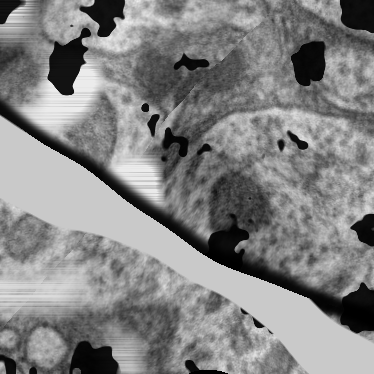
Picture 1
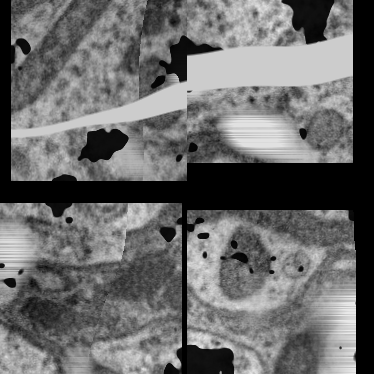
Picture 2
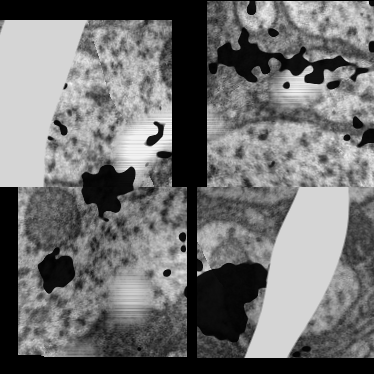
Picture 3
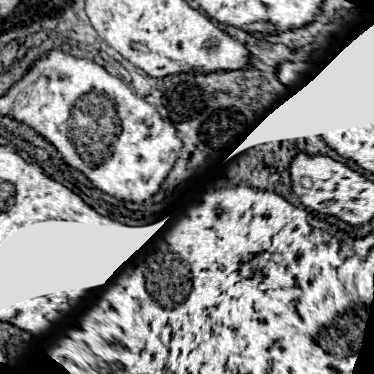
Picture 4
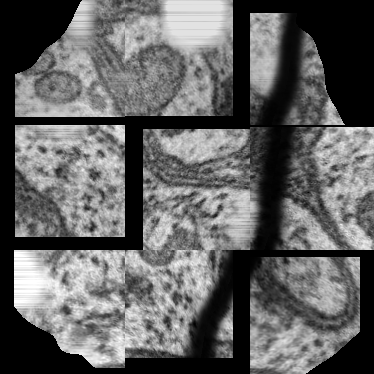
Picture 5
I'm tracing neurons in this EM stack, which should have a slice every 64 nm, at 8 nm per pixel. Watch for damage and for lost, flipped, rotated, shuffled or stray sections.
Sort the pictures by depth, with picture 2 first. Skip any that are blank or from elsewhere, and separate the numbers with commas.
2, 5, 1, 4, 3

